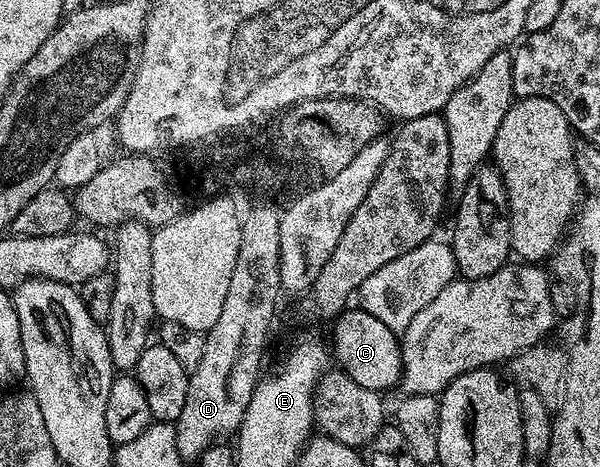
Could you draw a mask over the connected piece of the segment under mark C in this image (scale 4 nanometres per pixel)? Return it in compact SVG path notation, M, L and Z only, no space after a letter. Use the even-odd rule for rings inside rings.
M347 307L333 318L334 325L334 349L332 345L332 357L337 368L343 373L356 379L360 387L368 391L376 391L385 394L399 384L402 379L402 347L399 334L394 333L376 315L372 315L367 309L361 307Z

